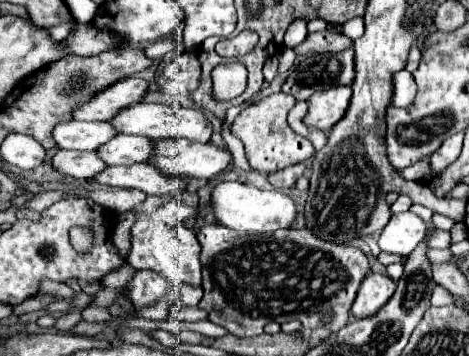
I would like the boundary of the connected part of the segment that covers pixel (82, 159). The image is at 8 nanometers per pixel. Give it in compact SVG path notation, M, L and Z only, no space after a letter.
M60 149L52 159L52 169L72 179L92 179L106 163L94 151L64 151Z

